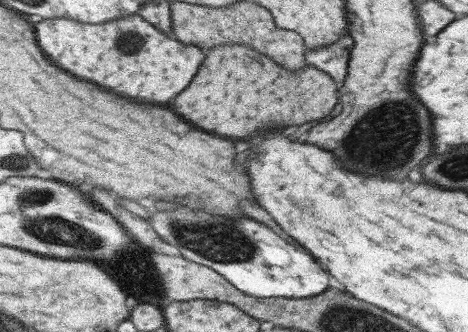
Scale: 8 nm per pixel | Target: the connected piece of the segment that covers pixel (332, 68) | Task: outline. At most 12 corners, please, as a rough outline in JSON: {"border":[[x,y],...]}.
{"border":[[354,41],[307,49],[305,63],[327,73],[340,86],[348,73]]}

